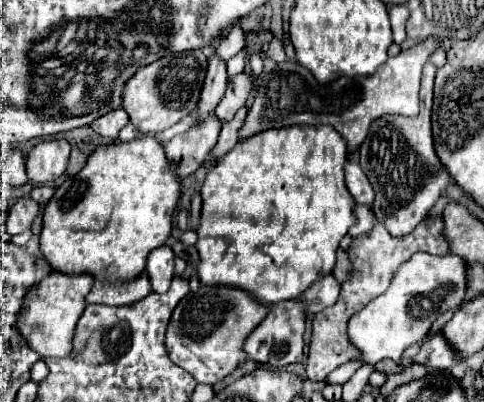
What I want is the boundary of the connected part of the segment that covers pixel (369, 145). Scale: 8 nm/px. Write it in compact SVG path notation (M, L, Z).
M431 63L423 69L421 79L421 113L417 117L381 117L377 119L367 135L367 141L359 147L361 169L369 177L375 189L373 211L377 219L387 225L391 235L411 233L429 209L441 197L443 189L451 183L447 167L439 161L433 147L431 133L431 101L433 101L433 79L435 67Z

